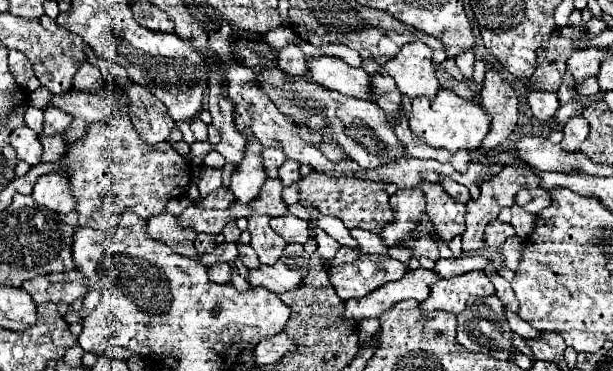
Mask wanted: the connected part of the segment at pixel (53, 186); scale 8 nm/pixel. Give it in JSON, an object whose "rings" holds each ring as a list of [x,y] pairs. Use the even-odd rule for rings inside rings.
{"rings":[[[62,173],[42,175],[34,185],[32,197],[38,205],[44,205],[56,213],[70,213],[76,209],[68,179]]]}

